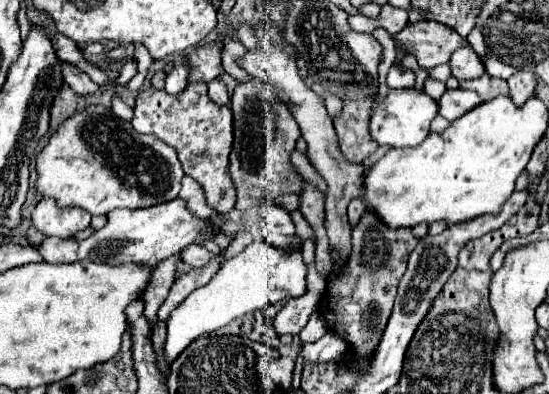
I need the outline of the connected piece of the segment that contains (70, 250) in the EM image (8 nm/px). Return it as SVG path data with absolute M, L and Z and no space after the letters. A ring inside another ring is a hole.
M175 198L171 202L163 202L145 210L113 210L107 216L107 224L87 240L73 242L73 240L61 240L51 236L43 240L39 252L45 262L55 262L55 264L91 260L91 262L111 264L111 266L137 262L153 268L157 262L181 252L181 246L189 246L195 240L199 240L207 226L209 226L209 218L197 218L185 206L185 200Z

